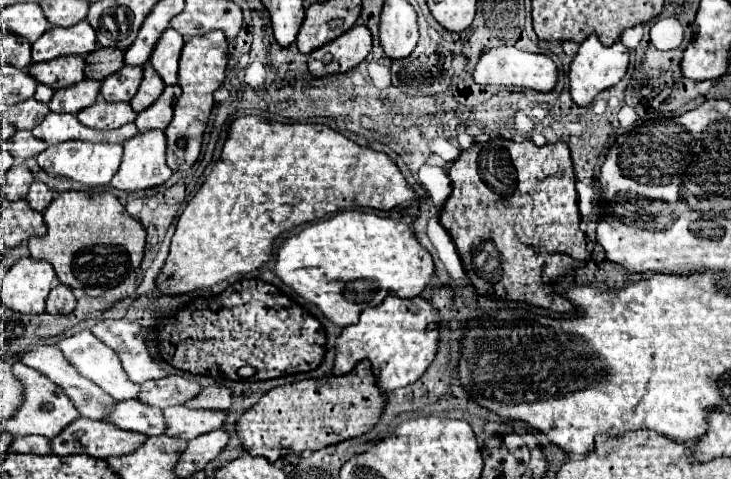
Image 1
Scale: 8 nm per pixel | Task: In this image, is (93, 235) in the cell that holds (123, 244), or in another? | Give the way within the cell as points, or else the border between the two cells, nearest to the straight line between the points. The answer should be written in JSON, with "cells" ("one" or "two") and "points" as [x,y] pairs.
{"cells":"one","points":[[123,243]]}

